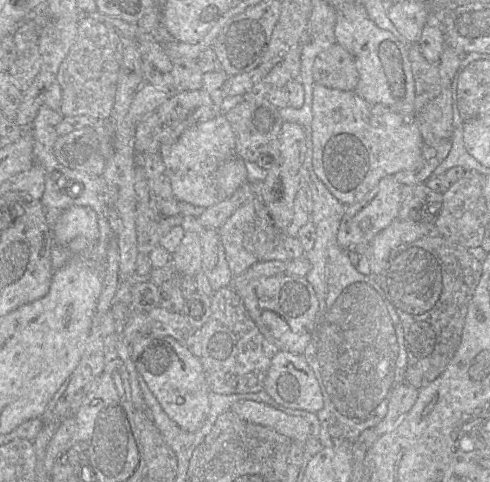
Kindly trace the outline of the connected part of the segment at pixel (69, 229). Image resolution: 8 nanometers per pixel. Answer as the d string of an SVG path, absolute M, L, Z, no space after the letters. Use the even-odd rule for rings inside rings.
M88 206L69 207L54 226L54 238L65 246L76 238L96 242L99 237L98 214Z

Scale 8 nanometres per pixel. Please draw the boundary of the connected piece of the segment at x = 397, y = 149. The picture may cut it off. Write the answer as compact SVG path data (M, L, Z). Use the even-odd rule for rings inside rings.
M317 83L313 86L312 114L313 170L345 206L360 202L384 177L421 165L423 140L415 116L404 116L383 104L367 102L354 90L331 89Z

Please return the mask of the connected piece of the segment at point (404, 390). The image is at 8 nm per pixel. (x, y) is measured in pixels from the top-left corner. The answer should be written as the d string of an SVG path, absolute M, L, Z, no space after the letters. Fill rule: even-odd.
M400 383L395 387L386 416L374 427L379 437L391 432L409 413L417 401L418 394L419 390L408 383Z

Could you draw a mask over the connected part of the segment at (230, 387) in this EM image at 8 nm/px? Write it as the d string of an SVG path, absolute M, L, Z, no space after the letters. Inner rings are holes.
M223 287L214 292L211 299L211 315L207 323L196 330L190 343L191 352L203 365L210 391L228 395L264 390L271 359L263 352L263 334L234 288Z

